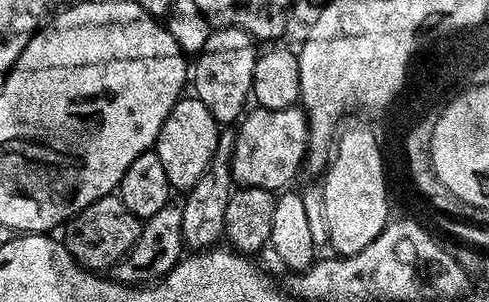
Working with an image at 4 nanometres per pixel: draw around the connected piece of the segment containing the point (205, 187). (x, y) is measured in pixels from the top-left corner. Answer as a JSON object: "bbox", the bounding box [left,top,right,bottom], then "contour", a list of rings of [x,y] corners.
{"bbox":[181,130,236,250],"contour":[[[225,130],[218,135],[215,154],[211,158],[207,170],[203,170],[203,174],[199,174],[199,182],[195,182],[195,186],[184,193],[185,200],[183,199],[181,209],[183,210],[183,242],[186,249],[208,250],[222,243],[227,218],[227,202],[235,190],[232,176],[232,155],[235,154],[236,136],[236,131],[233,130]]]}

